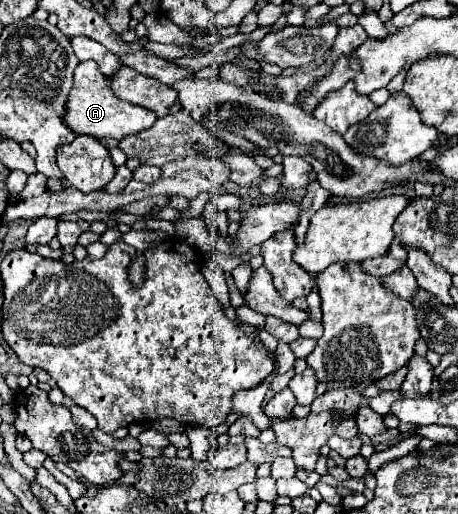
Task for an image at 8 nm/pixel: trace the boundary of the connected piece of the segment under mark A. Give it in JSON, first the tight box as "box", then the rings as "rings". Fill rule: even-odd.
{"box":[63,62,157,142],"rings":[[[79,62],[73,74],[73,88],[71,88],[71,94],[67,94],[65,114],[63,114],[63,122],[75,134],[87,134],[99,140],[113,138],[119,142],[131,134],[139,134],[141,130],[147,130],[155,120],[157,116],[151,114],[151,110],[145,110],[115,98],[115,94],[107,88],[107,78],[99,74],[99,68],[95,66],[95,62]]]}

